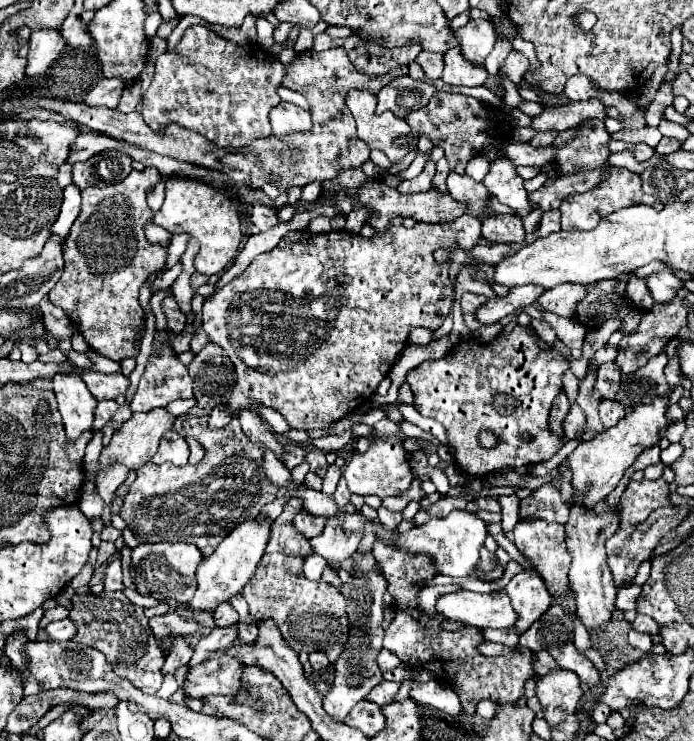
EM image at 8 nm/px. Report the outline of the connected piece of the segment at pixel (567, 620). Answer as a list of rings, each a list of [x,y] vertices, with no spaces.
[[[553,604],[537,622],[533,622],[533,624],[529,626],[529,630],[527,630],[525,634],[521,634],[519,646],[521,646],[521,648],[529,648],[531,652],[547,650],[547,652],[557,660],[557,664],[559,664],[561,668],[575,672],[575,674],[581,678],[581,682],[585,682],[585,684],[589,684],[589,686],[593,688],[595,684],[599,684],[601,676],[599,676],[599,672],[593,668],[593,664],[591,664],[581,652],[575,650],[575,646],[573,646],[573,622],[575,622],[575,612],[567,612],[563,606]]]

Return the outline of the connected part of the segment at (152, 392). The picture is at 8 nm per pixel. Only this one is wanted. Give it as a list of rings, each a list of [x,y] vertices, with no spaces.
[[[165,348],[159,358],[149,358],[129,408],[133,412],[149,412],[171,400],[193,396],[193,380],[187,366],[175,358],[171,348]]]

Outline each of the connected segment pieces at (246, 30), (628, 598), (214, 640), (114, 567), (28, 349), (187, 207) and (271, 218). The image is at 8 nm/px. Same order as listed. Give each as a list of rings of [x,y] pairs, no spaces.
[[[247,14],[241,28],[223,28],[223,26],[217,26],[213,24],[211,30],[215,30],[217,34],[221,34],[223,38],[229,38],[231,42],[239,44],[239,46],[249,46],[249,44],[255,44],[257,42],[257,18],[255,14]]]
[[[639,586],[619,588],[619,592],[617,592],[617,608],[619,610],[635,610],[637,596],[639,596]]]
[[[237,624],[235,626],[229,626],[229,628],[215,628],[211,630],[211,634],[203,636],[195,650],[193,650],[193,658],[189,662],[189,668],[205,662],[209,658],[211,652],[217,652],[217,650],[225,650],[227,646],[233,644],[233,640],[237,638]]]
[[[115,560],[109,564],[107,568],[107,574],[105,574],[105,580],[103,580],[103,586],[107,592],[115,592],[115,590],[123,590],[123,574],[121,574],[121,562]]]
[[[16,343],[16,346],[21,351],[22,362],[26,364],[30,364],[38,359],[39,354],[36,352],[36,350],[33,347],[29,346],[28,344]]]
[[[201,175],[169,178],[165,184],[165,202],[161,210],[155,212],[153,220],[171,234],[187,232],[199,240],[201,248],[195,256],[195,268],[205,276],[221,274],[227,268],[227,264],[237,256],[243,236],[237,208],[233,206],[233,202],[225,198],[221,192],[217,192],[213,186],[203,182]]]
[[[253,204],[253,214],[251,214],[251,222],[261,230],[267,232],[273,226],[277,226],[277,212],[273,208],[261,206],[261,204]]]

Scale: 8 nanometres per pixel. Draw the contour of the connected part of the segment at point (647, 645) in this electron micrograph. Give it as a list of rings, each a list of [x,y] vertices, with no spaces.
[[[631,629],[628,634],[628,641],[634,648],[640,649],[641,651],[650,654],[653,642],[651,637],[647,634],[641,634]]]

